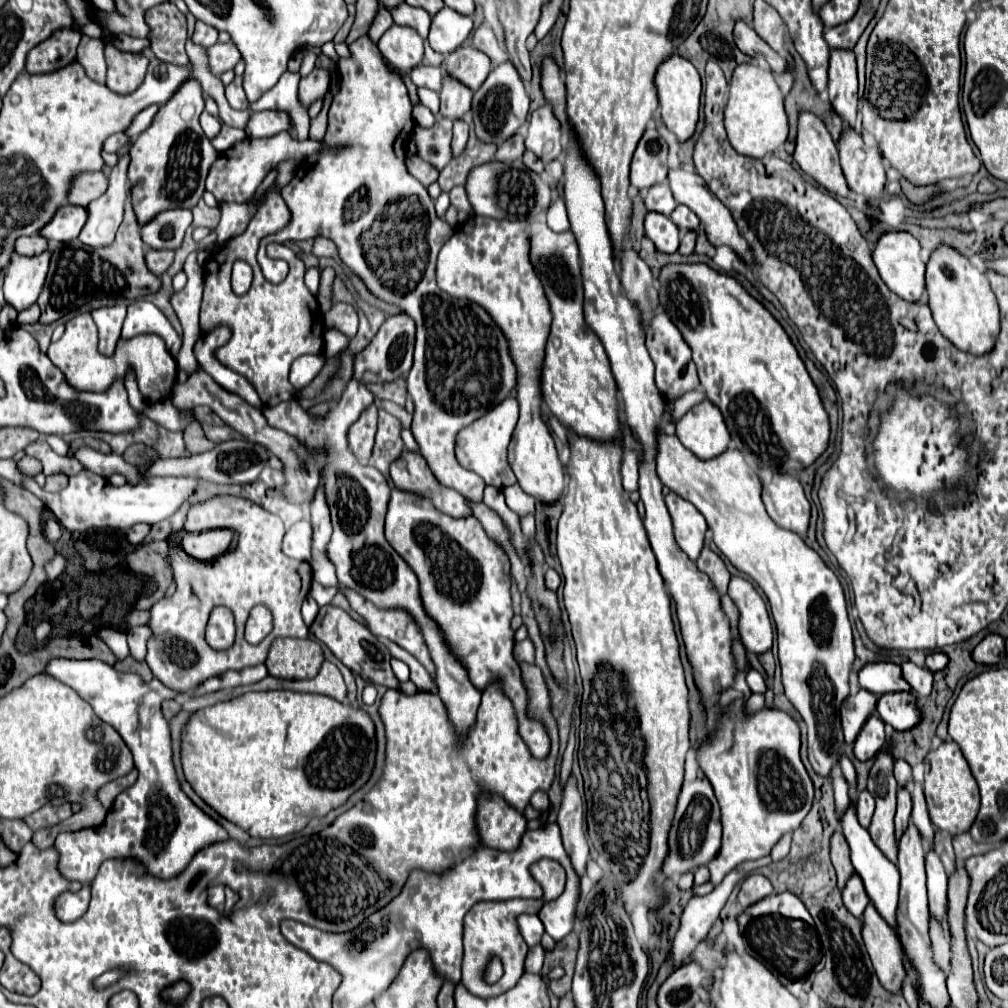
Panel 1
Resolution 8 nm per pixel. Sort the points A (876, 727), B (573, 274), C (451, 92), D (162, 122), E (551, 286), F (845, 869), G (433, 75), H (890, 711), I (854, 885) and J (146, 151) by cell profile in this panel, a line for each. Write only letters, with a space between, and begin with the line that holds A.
A
B E
C
D J
F
G
H
I

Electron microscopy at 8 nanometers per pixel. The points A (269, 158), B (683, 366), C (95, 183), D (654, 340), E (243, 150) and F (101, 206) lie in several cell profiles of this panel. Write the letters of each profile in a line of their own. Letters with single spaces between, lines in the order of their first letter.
A E
B D
C
F

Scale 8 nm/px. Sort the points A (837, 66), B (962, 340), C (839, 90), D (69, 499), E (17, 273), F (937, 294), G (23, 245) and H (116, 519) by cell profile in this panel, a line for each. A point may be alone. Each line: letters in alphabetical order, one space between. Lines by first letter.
A C
B F
D H
E
G

